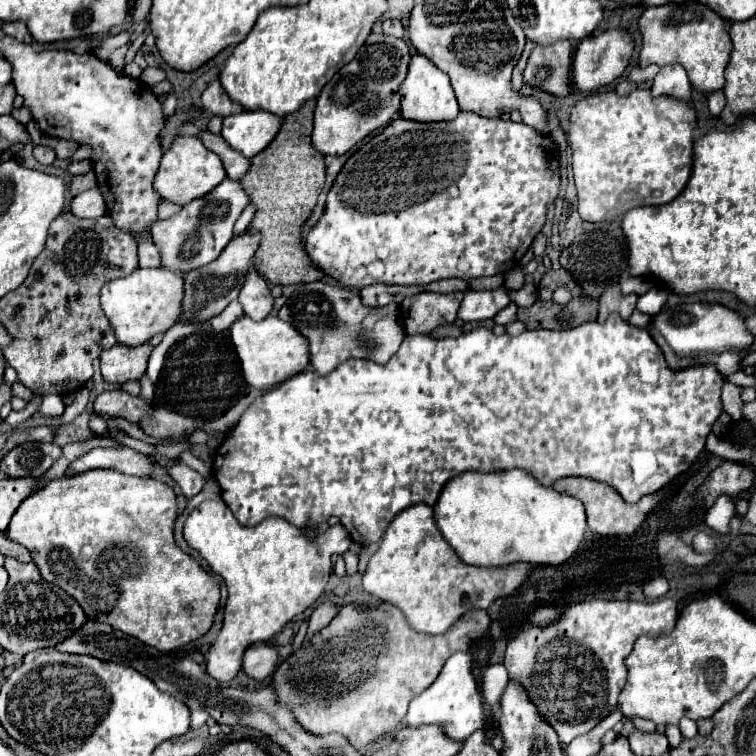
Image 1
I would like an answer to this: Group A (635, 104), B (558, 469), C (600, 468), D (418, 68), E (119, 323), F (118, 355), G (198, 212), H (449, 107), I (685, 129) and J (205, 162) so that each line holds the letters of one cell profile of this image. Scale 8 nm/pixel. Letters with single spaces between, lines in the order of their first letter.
A I
B C
D H
E
F
G
J

